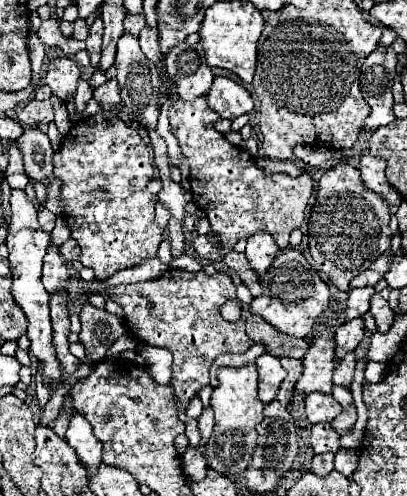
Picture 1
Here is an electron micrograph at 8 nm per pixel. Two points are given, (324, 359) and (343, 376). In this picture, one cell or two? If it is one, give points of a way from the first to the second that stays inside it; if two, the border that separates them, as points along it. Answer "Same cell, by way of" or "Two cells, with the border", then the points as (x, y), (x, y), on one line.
Two cells, with the border (334, 386), (332, 377), (338, 360)

